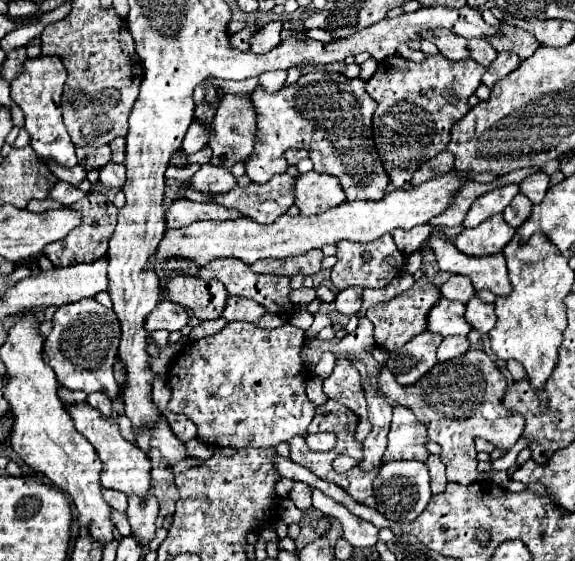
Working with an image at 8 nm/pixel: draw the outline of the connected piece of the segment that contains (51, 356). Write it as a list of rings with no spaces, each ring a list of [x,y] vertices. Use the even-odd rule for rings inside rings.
[[[80,299],[76,303],[62,305],[54,313],[52,321],[54,329],[44,343],[44,361],[54,369],[58,383],[72,391],[104,391],[114,401],[120,395],[112,369],[120,345],[120,323],[116,313],[100,305],[96,299]]]

